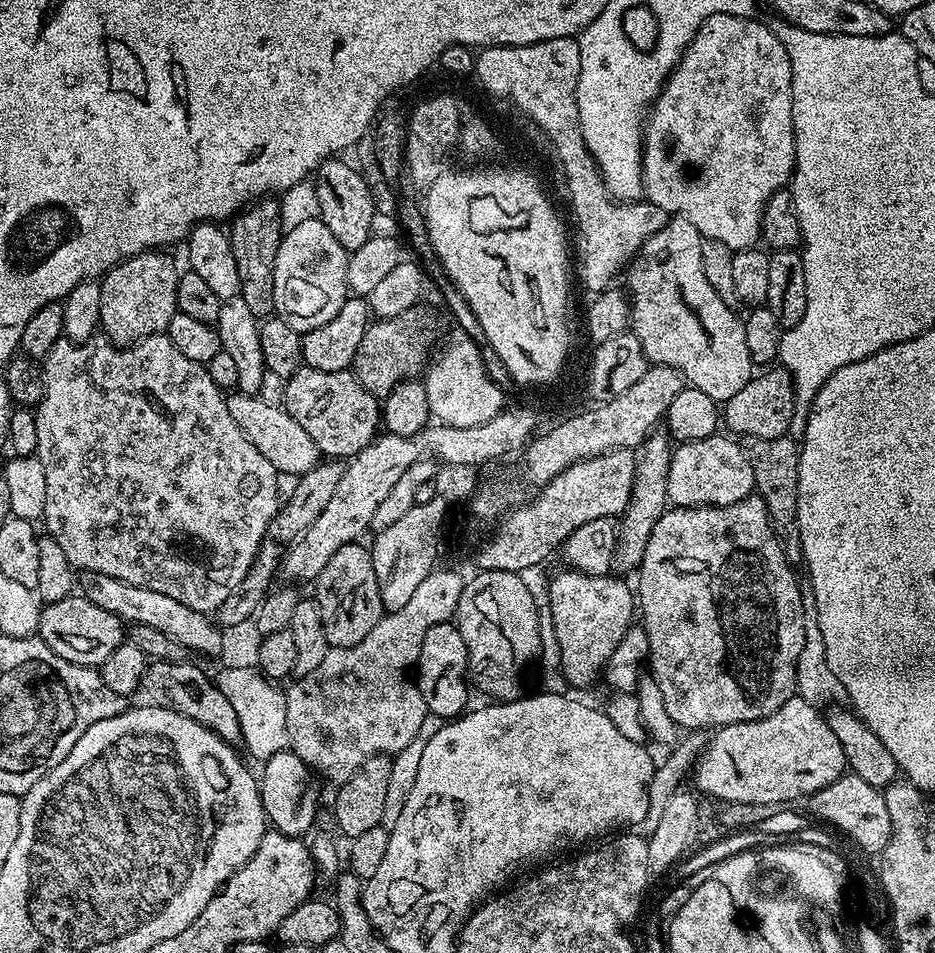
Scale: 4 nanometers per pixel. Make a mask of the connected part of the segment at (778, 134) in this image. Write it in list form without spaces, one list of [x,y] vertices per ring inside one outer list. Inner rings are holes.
[[[719,12],[706,18],[700,27],[700,33],[692,39],[690,46],[676,63],[676,69],[670,73],[660,95],[652,101],[646,117],[644,129],[644,157],[642,158],[642,178],[644,179],[644,196],[647,203],[662,206],[670,214],[694,222],[700,235],[704,238],[718,238],[734,250],[751,248],[761,239],[760,227],[764,204],[776,191],[791,181],[796,170],[796,139],[794,138],[794,118],[792,117],[792,63],[786,46],[777,38],[771,27],[759,24],[752,16],[735,16]]]

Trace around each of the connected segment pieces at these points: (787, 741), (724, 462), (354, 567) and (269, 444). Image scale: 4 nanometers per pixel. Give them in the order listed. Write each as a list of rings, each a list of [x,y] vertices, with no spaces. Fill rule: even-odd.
[[[799,694],[790,697],[774,714],[754,722],[738,722],[717,727],[711,733],[701,753],[696,758],[694,777],[697,793],[705,792],[717,802],[732,803],[780,803],[788,806],[791,800],[803,801],[818,790],[830,786],[840,776],[845,775],[846,765],[842,746],[834,738],[827,719],[815,704],[806,702]]]
[[[717,434],[698,442],[677,443],[672,449],[666,478],[668,504],[674,508],[721,508],[753,495],[756,479],[750,458],[735,442],[731,435]]]
[[[363,543],[347,544],[326,562],[326,570],[318,574],[314,582],[314,598],[322,614],[322,626],[326,630],[326,642],[333,648],[352,647],[362,642],[374,626],[378,626],[386,609],[380,591],[378,578],[374,574],[371,551]]]
[[[232,395],[227,397],[230,418],[238,422],[238,430],[242,430],[242,434],[246,434],[246,438],[250,438],[254,446],[258,446],[258,451],[276,467],[277,473],[284,475],[285,472],[286,475],[292,476],[291,478],[299,478],[321,463],[322,453],[318,446],[314,446],[310,434],[306,434],[306,430],[302,430],[302,426],[294,422],[294,418],[283,406],[260,400],[259,395]]]

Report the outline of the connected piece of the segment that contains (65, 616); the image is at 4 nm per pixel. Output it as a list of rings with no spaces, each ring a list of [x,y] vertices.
[[[73,594],[58,602],[44,604],[41,607],[38,636],[39,639],[46,642],[46,646],[50,646],[50,650],[54,650],[54,654],[58,654],[58,658],[66,658],[66,662],[85,666],[99,666],[106,662],[106,658],[110,658],[110,654],[114,654],[114,650],[118,650],[120,644],[125,643],[126,624],[110,610],[102,610],[102,606],[94,606],[94,602],[90,602],[87,596]]]

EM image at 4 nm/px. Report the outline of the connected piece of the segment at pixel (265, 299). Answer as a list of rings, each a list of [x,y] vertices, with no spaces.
[[[261,198],[245,207],[231,221],[228,241],[234,250],[234,263],[238,266],[240,294],[238,299],[246,302],[250,314],[268,318],[276,311],[274,306],[274,258],[278,258],[280,227],[280,205],[275,199]]]

